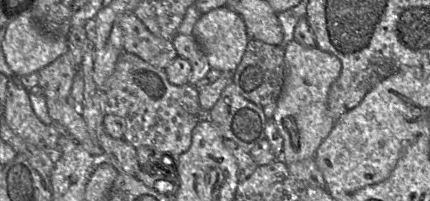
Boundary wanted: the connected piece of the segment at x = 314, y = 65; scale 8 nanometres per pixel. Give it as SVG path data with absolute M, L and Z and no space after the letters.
M296 40L284 47L284 61L284 83L271 120L283 141L280 160L291 164L313 157L335 124L336 120L328 110L327 98L331 85L340 75L341 62L317 46L308 48Z

